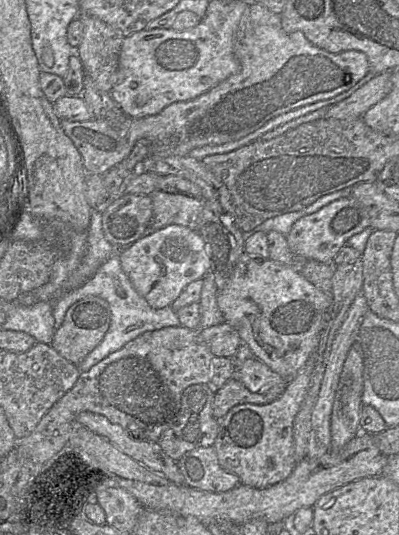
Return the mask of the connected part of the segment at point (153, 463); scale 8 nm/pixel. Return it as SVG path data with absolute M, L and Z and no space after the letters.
M90 411L79 413L76 419L138 463L177 485L186 485L176 462L163 451L158 442L136 439L120 425L111 422L103 415Z

